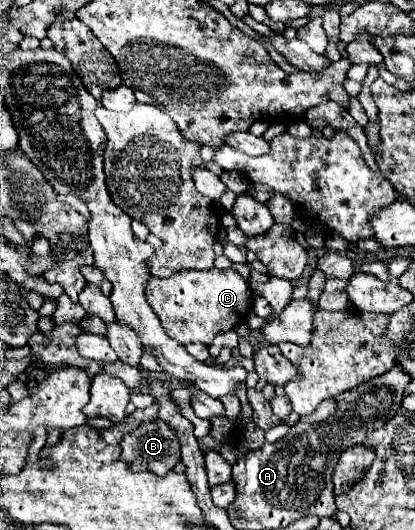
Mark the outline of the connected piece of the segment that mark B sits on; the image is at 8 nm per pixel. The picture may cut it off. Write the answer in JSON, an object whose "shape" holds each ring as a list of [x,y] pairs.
{"shape":[[[156,418],[156,422],[142,422],[136,430],[128,432],[124,440],[120,440],[120,452],[120,460],[128,462],[132,470],[148,470],[156,476],[164,476],[180,462],[180,440],[168,424]]]}

